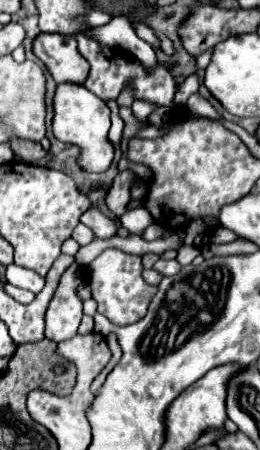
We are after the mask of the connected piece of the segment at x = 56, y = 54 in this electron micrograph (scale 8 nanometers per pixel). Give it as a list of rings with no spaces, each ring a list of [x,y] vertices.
[[[40,33],[34,41],[34,53],[48,67],[56,83],[82,85],[84,77],[88,77],[88,61],[78,53],[74,37]]]

